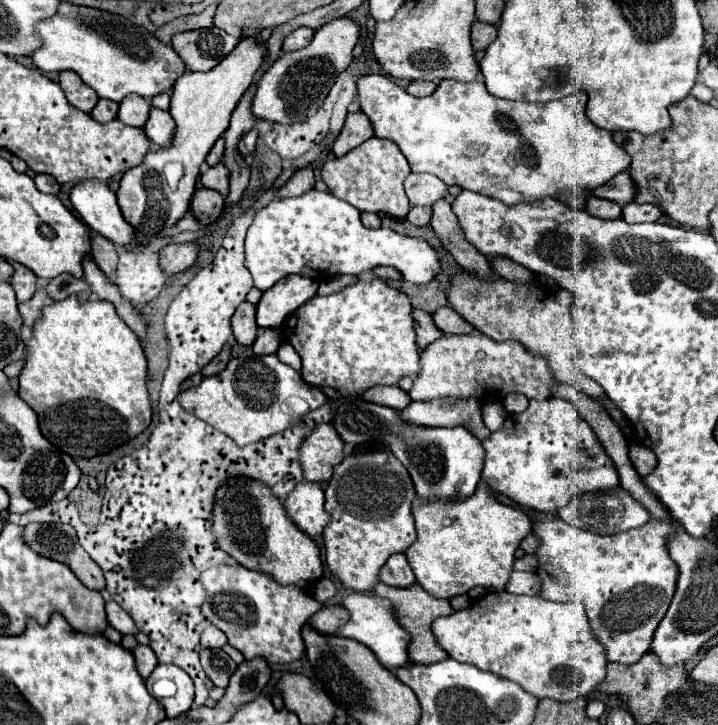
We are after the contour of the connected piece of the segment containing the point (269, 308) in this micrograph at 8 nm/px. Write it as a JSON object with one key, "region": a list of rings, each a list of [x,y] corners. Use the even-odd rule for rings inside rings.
{"region":[[[289,275],[277,281],[271,289],[261,295],[257,303],[257,325],[259,327],[281,327],[283,321],[305,301],[315,297],[317,283],[301,275]]]}

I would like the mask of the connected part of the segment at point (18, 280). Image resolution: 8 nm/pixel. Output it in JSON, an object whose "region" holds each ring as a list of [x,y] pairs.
{"region":[[[9,261],[9,263],[15,269],[15,273],[11,277],[11,285],[13,285],[15,293],[17,293],[17,301],[25,303],[25,301],[29,301],[33,297],[33,293],[37,289],[37,277],[33,275],[33,271],[23,267],[21,263],[17,263],[17,261]]]}

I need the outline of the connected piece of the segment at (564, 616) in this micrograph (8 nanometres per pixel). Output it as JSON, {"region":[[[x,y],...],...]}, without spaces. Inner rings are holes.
{"region":[[[507,591],[487,593],[481,599],[473,601],[467,609],[455,611],[449,617],[441,617],[433,621],[433,635],[437,643],[447,651],[455,661],[465,661],[475,665],[481,671],[495,673],[503,679],[509,679],[521,685],[527,693],[537,699],[553,699],[553,701],[573,701],[583,695],[589,697],[597,685],[605,679],[607,655],[605,647],[595,639],[585,607],[581,603],[553,603],[545,601],[539,595],[513,595]]]}

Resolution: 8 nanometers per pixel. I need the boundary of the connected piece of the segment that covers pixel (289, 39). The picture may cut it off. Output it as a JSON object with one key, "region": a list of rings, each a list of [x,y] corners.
{"region":[[[301,27],[301,29],[293,31],[293,33],[289,33],[285,37],[285,41],[283,41],[283,51],[287,53],[287,51],[297,51],[297,49],[307,47],[309,41],[311,41],[311,37],[313,37],[313,33],[315,31],[313,29],[307,29],[307,27]]]}

